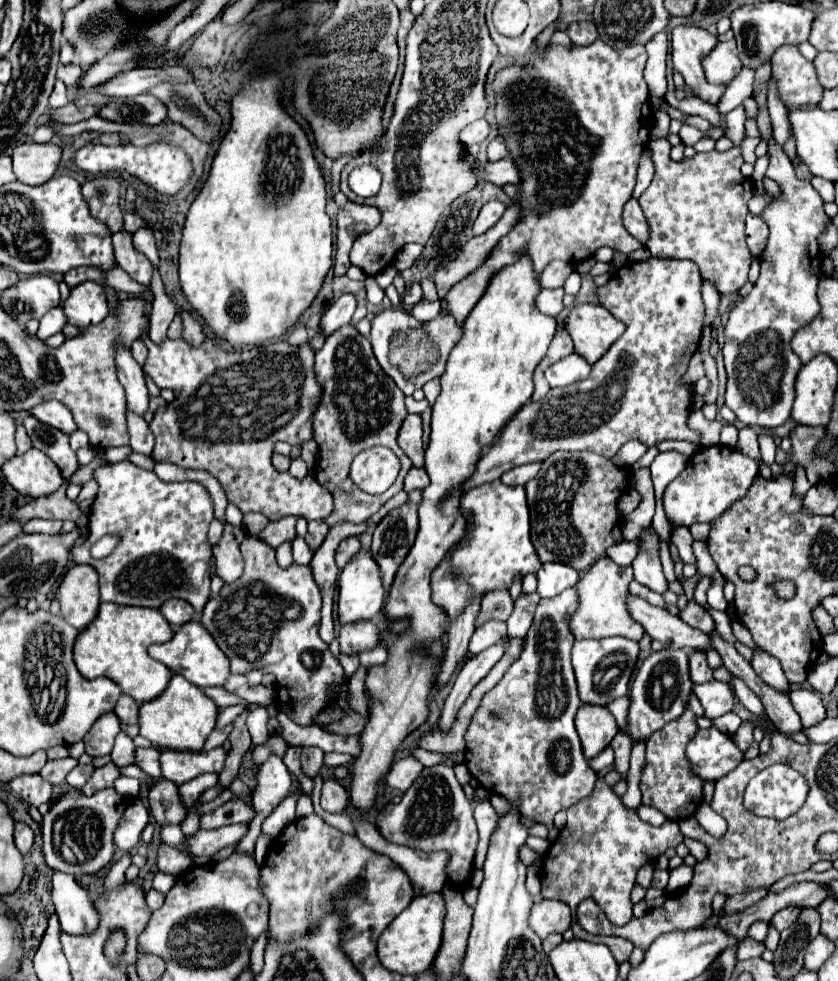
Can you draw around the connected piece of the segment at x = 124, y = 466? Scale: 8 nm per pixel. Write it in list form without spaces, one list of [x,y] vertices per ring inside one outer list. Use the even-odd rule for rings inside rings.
[[[129,460],[99,466],[95,472],[95,480],[99,482],[99,492],[89,512],[89,538],[81,546],[75,546],[71,554],[77,564],[89,564],[97,570],[101,602],[161,608],[161,604],[169,598],[181,598],[187,600],[199,616],[209,596],[211,546],[207,542],[207,530],[213,520],[213,500],[205,486],[201,486],[199,482],[163,482],[157,478],[155,472],[143,470]],[[107,534],[117,536],[119,544],[107,558],[91,558],[89,548]]]

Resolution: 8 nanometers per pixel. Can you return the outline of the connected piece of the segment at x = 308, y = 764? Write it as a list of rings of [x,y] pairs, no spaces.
[[[303,748],[301,752],[301,766],[303,766],[303,772],[313,778],[321,766],[323,766],[323,750],[321,748]]]

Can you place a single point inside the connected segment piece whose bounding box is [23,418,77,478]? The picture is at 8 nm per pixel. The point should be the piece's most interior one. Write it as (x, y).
(55, 444)

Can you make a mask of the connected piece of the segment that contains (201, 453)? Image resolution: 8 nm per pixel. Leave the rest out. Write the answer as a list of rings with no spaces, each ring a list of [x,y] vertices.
[[[143,333],[140,338],[149,348],[143,370],[159,388],[171,388],[175,392],[175,402],[159,408],[149,424],[155,434],[155,462],[173,462],[183,468],[203,468],[211,472],[225,488],[227,500],[237,504],[241,512],[261,512],[269,520],[279,520],[283,516],[305,516],[307,520],[317,520],[331,514],[333,496],[327,489],[311,476],[297,480],[289,472],[277,472],[271,464],[275,442],[283,440],[301,446],[303,442],[313,440],[313,414],[321,400],[321,386],[315,380],[315,352],[309,344],[291,346],[287,340],[275,340],[267,346],[229,352],[211,338],[205,338],[197,348],[187,344],[183,338],[165,340],[161,344],[153,343],[148,333]]]

